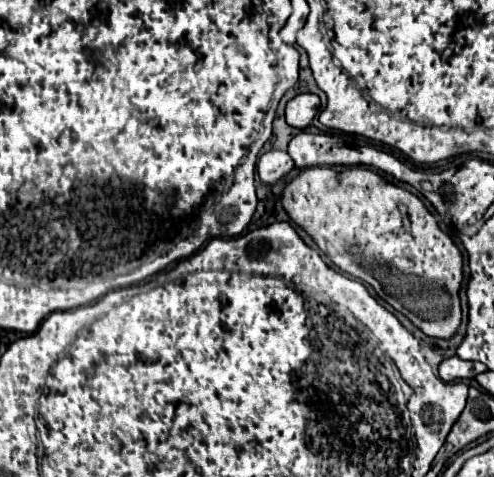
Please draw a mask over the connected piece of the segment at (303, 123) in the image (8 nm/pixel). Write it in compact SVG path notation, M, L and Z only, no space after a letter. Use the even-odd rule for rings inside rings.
M301 93L301 95L295 95L287 107L285 107L285 117L287 117L287 123L291 127L297 127L297 129L305 129L311 119L317 115L319 111L319 97L315 93Z

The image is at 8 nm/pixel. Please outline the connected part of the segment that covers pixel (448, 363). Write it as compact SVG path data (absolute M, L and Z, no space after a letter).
M449 357L443 359L439 365L439 377L443 381L453 381L453 379L473 379L477 375L475 363L473 361L463 361L459 357Z

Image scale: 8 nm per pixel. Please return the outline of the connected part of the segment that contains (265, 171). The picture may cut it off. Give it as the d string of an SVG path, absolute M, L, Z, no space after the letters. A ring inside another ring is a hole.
M271 149L267 151L259 163L257 163L257 173L261 177L263 183L267 185L275 185L279 179L283 179L287 173L293 171L293 161L291 157L287 155L287 151L277 151L277 149Z

